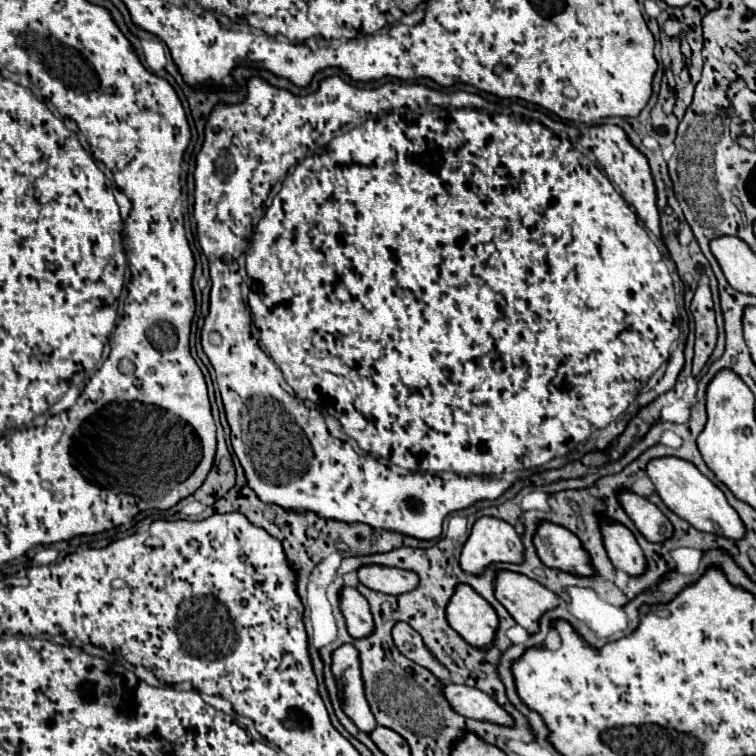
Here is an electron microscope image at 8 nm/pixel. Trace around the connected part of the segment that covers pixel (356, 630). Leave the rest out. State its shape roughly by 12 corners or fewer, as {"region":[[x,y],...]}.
{"region":[[344,587],[340,607],[354,639],[374,633],[370,605],[354,587]]}

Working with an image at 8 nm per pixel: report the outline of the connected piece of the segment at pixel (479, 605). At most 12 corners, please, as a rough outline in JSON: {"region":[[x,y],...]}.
{"region":[[470,585],[456,587],[446,613],[472,647],[488,651],[500,625]]}

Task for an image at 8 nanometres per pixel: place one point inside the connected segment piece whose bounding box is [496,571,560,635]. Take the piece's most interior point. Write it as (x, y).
(526, 600)

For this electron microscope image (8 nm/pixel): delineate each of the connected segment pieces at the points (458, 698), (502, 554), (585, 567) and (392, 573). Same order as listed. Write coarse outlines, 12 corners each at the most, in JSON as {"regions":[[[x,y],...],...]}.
{"regions":[[[448,683],[444,695],[464,717],[514,727],[490,695]],[[482,517],[460,567],[482,575],[492,563],[522,563],[516,529]],[[554,523],[534,535],[544,565],[592,577],[582,541]],[[360,567],[358,579],[386,595],[414,591],[414,571]]]}

